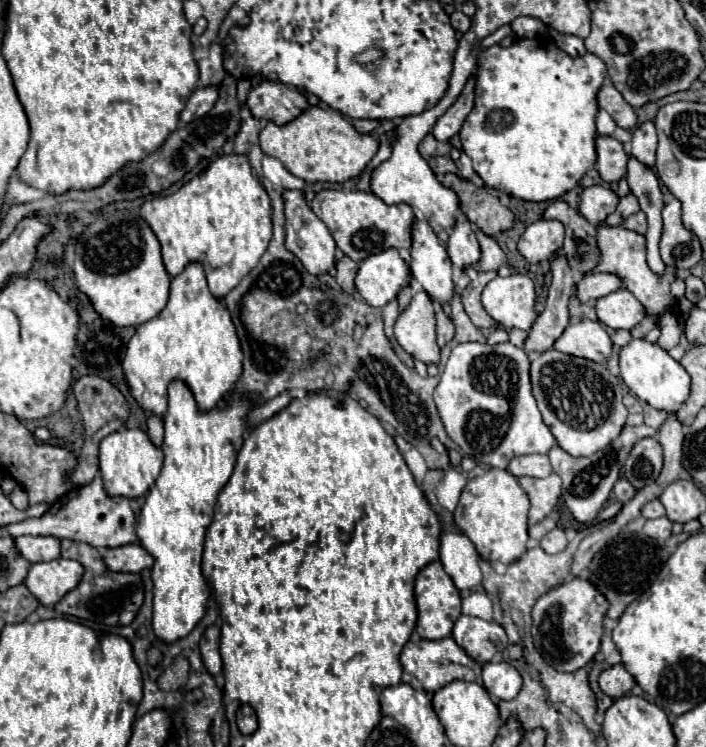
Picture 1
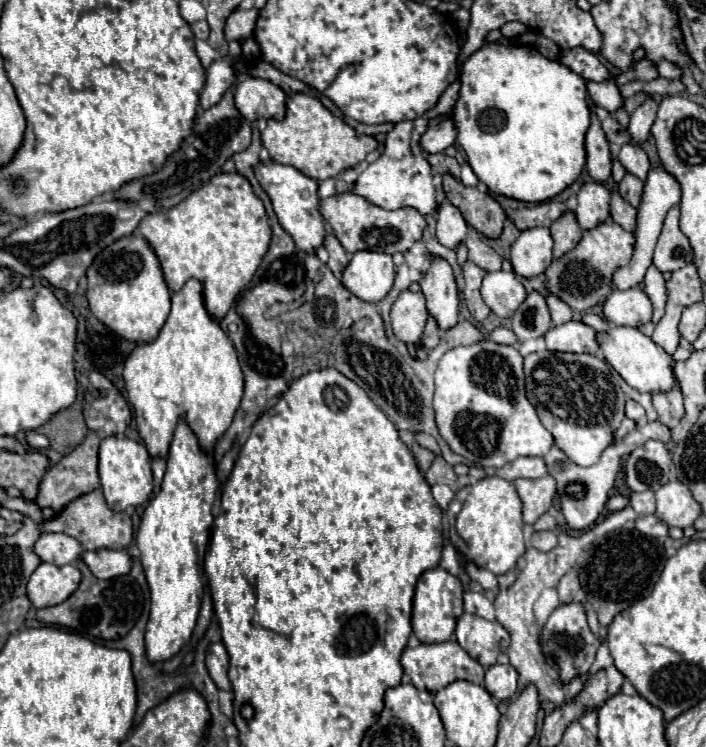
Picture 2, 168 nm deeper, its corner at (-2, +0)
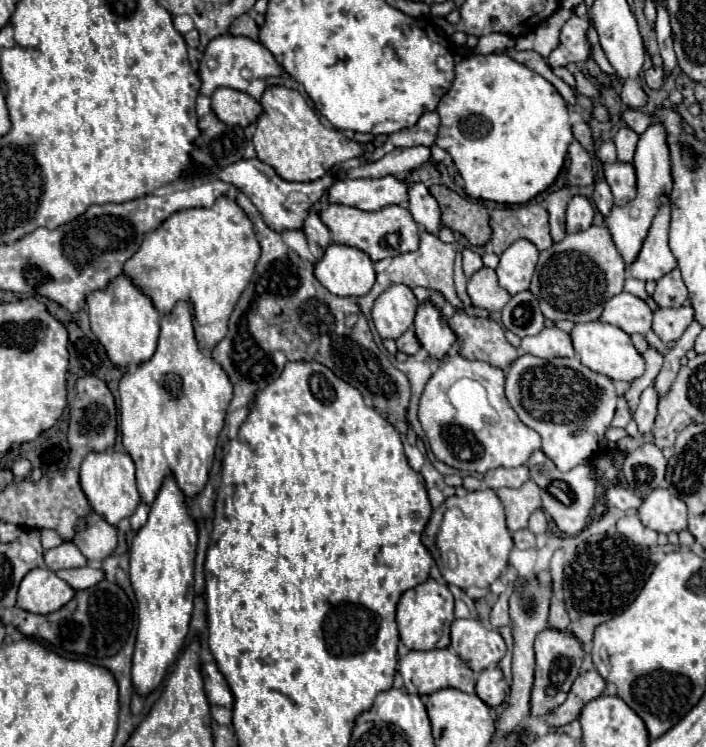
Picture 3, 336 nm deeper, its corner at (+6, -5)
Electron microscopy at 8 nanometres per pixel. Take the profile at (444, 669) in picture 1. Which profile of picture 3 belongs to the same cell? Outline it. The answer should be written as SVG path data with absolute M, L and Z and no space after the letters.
M432 649L432 651L409 651L408 655L400 657L398 660L398 673L404 681L404 687L410 694L416 690L419 696L428 696L438 689L454 687L464 693L474 693L476 677L474 671L468 669L460 657L456 657L448 649Z

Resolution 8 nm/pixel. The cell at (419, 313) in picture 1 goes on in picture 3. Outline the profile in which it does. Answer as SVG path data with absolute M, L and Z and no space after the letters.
M390 285L372 307L372 321L382 339L398 339L412 323L418 299L408 285Z

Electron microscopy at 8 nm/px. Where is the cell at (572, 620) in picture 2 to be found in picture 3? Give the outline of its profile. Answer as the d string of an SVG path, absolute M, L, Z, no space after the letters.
M546 629L538 633L534 641L534 651L536 651L536 679L530 695L530 715L542 717L564 703L576 675L580 673L584 651L582 643L574 635L564 635L562 631L556 629Z

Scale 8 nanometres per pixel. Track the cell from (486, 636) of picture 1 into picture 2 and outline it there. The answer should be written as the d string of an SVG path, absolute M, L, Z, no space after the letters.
M462 614L456 624L458 644L482 666L496 664L500 652L506 652L510 636L496 620L484 620L476 614Z

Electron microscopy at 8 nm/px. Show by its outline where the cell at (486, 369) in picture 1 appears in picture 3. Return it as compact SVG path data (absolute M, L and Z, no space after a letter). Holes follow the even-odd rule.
M450 355L444 359L434 373L434 377L428 381L422 397L420 397L420 409L418 409L418 419L422 423L422 429L428 437L430 449L436 455L438 461L462 469L462 471L476 471L476 473L486 473L496 467L520 467L528 461L528 457L540 449L540 435L532 429L528 429L514 413L510 407L506 395L504 395L504 373L502 369L496 369L488 365L486 361L470 361L464 359L462 355ZM462 377L470 377L480 381L486 391L490 405L498 411L500 421L496 425L488 425L476 435L462 435L462 425L454 423L456 419L456 409L448 401L448 389Z

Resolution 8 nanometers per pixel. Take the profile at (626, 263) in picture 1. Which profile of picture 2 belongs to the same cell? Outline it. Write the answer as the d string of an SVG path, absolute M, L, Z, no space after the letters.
M608 220L592 230L584 230L584 236L580 244L564 254L560 260L554 260L546 268L546 278L548 278L548 290L556 294L560 300L564 300L572 310L586 310L586 302L594 304L598 302L604 294L610 294L610 278L612 272L628 260L632 260L632 248L636 244L636 236L624 228L620 228L616 222Z

